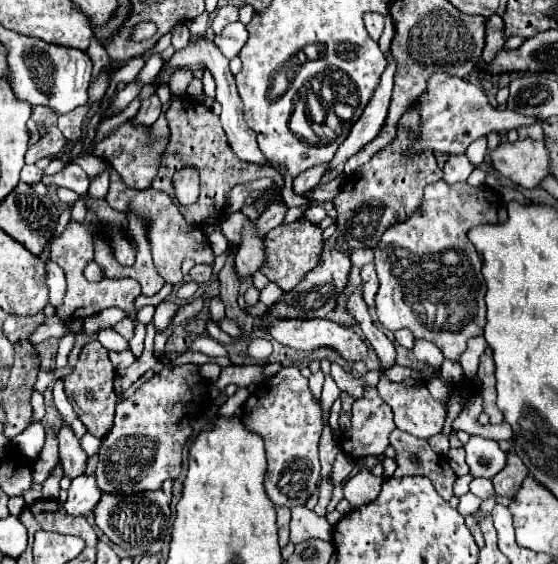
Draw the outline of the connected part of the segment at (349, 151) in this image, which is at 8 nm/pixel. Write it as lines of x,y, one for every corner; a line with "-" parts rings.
389,53
387,55
389,63
379,79
377,89
373,91
373,97
369,99
365,111
361,113
361,117
357,119
357,123
351,127
349,137
341,143
339,151
335,153
333,161
331,161
331,169
335,169
339,163
345,163
349,157
353,157
361,147
365,147
369,141
373,141
387,117
387,109
389,109
389,101
391,101
391,89
393,89
393,75
395,75
395,59

